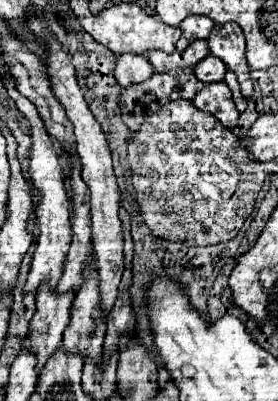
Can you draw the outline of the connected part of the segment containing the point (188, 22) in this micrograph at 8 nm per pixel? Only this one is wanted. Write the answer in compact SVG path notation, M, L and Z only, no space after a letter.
M190 16L186 18L182 24L180 24L180 30L182 30L182 36L180 40L176 42L176 50L182 52L186 50L186 46L194 40L206 40L212 32L212 26L214 22L208 18L208 16Z

